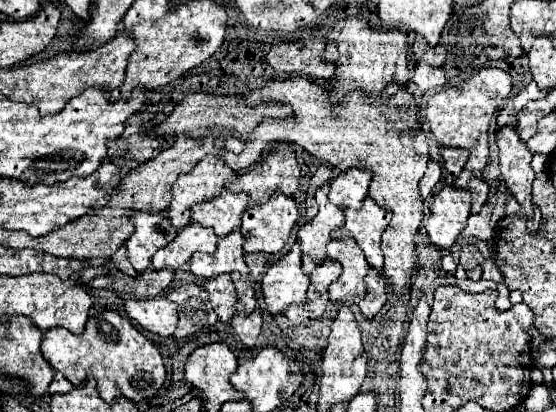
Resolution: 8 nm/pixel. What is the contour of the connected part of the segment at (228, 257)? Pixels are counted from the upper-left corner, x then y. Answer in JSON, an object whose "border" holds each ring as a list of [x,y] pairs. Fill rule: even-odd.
{"border":[[[232,231],[232,235],[226,235],[224,239],[218,241],[218,249],[214,255],[206,253],[196,253],[190,259],[190,269],[196,277],[200,279],[210,279],[222,273],[234,273],[238,271],[240,275],[248,275],[248,267],[244,263],[244,237],[240,231]]]}

